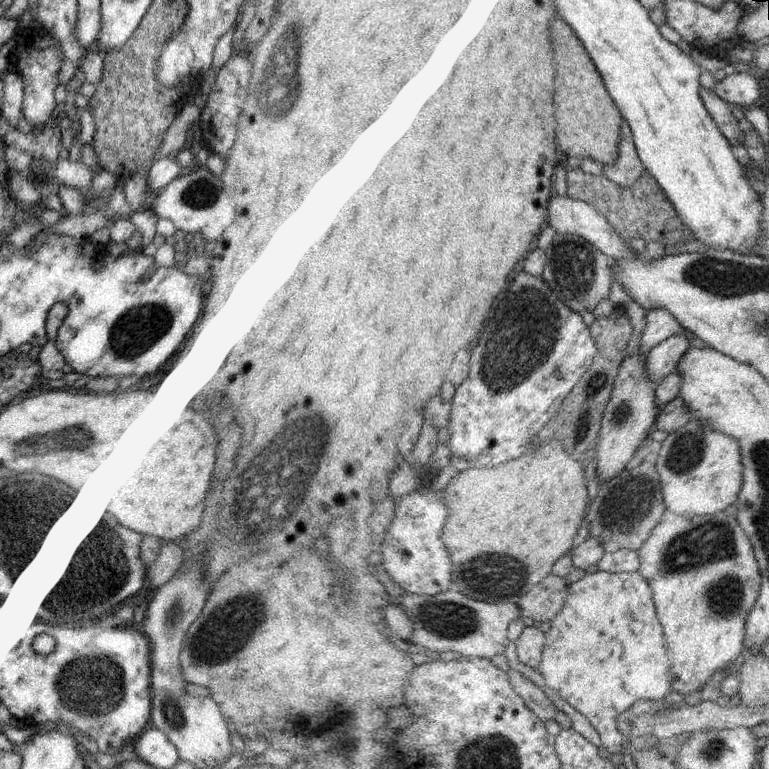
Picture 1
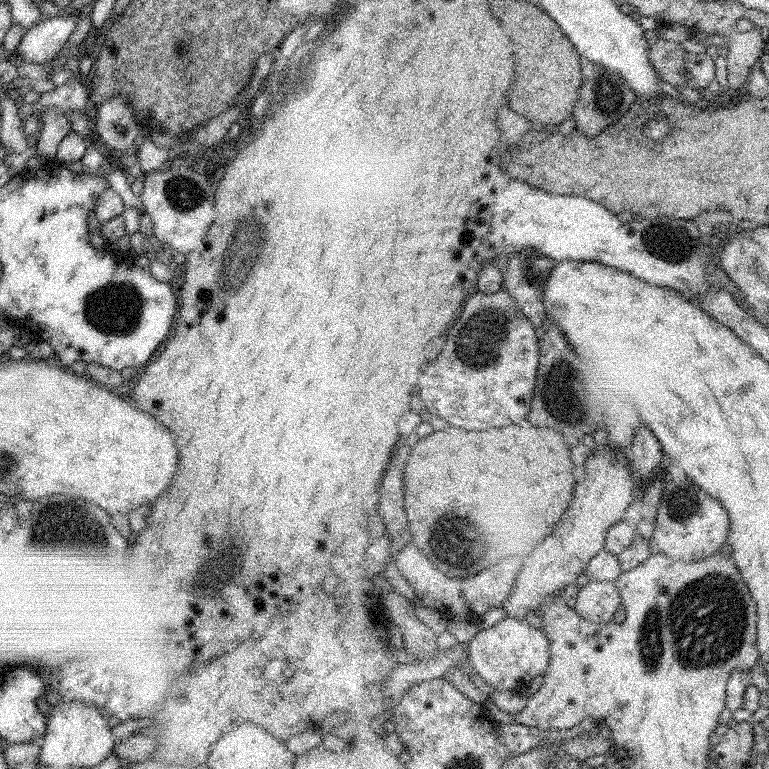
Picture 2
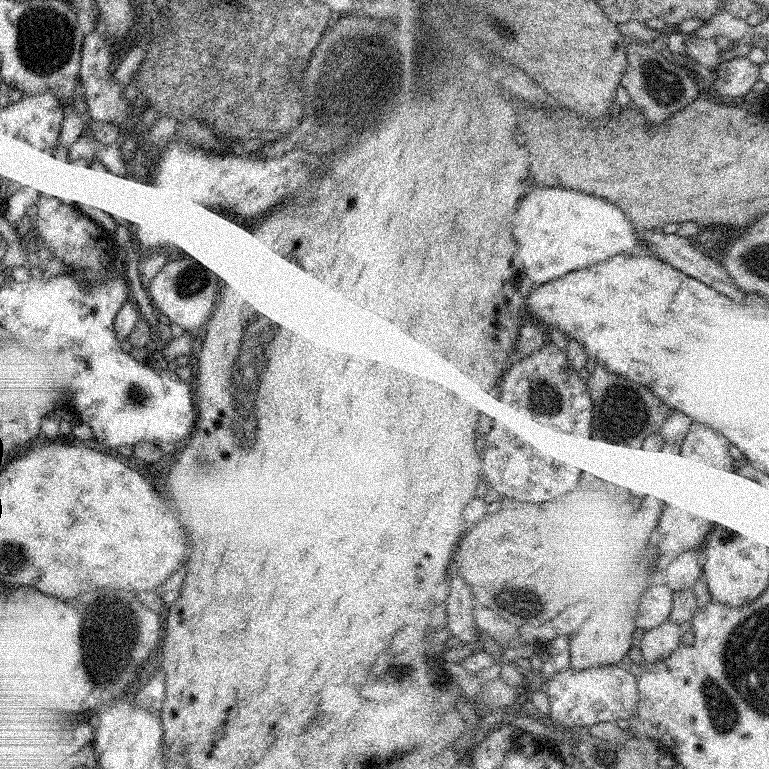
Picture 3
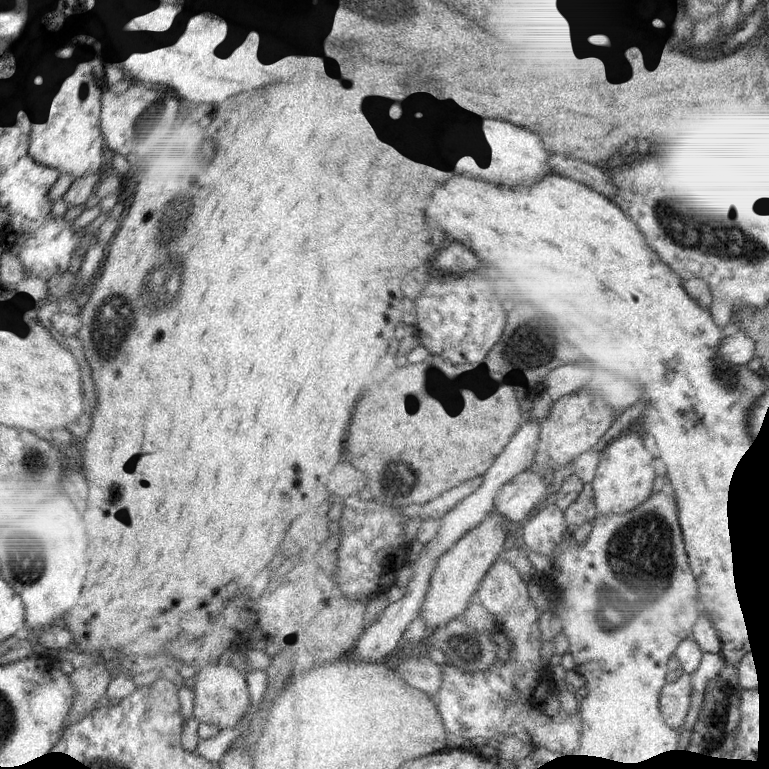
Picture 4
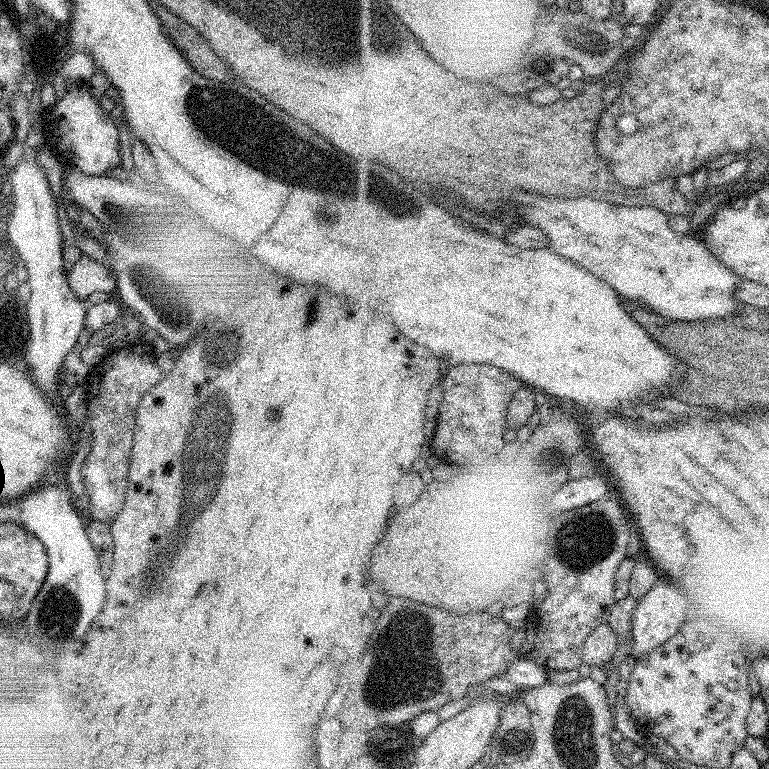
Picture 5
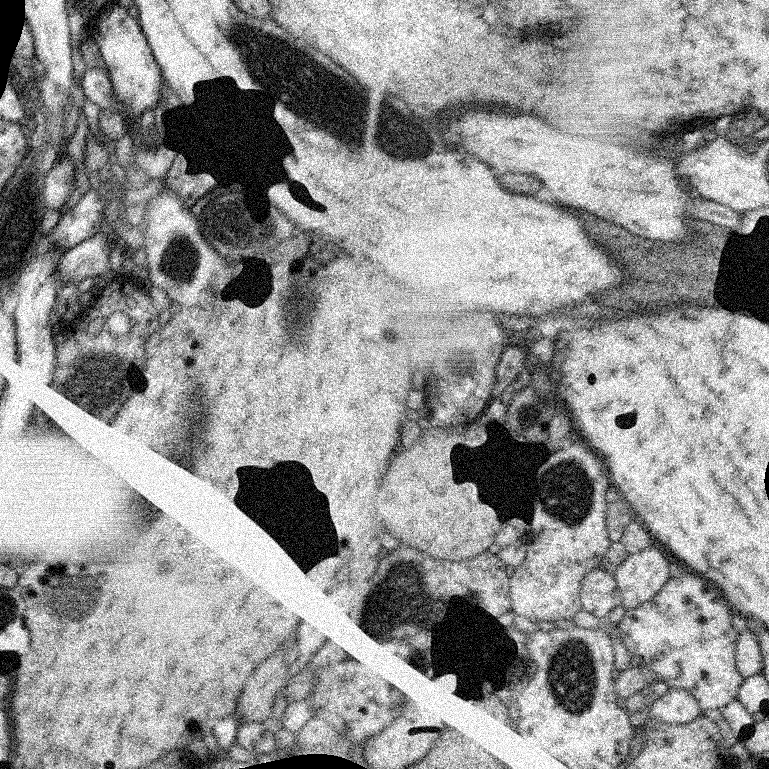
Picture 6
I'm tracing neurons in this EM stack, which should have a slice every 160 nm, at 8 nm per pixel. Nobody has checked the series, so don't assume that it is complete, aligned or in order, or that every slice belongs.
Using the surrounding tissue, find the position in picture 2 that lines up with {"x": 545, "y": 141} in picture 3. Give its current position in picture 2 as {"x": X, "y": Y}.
{"x": 499, "y": 137}

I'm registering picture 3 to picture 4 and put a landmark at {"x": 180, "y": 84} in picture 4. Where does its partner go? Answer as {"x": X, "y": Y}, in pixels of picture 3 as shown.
{"x": 247, "y": 211}

